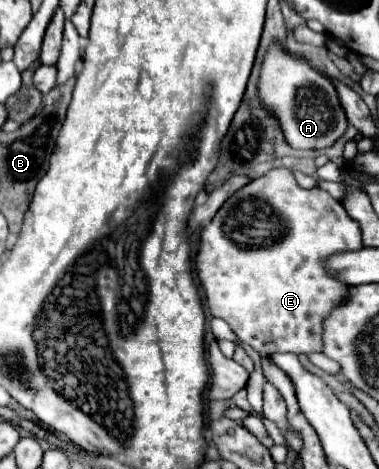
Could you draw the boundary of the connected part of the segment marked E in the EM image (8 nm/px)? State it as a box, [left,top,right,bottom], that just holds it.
[196,168,362,356]

